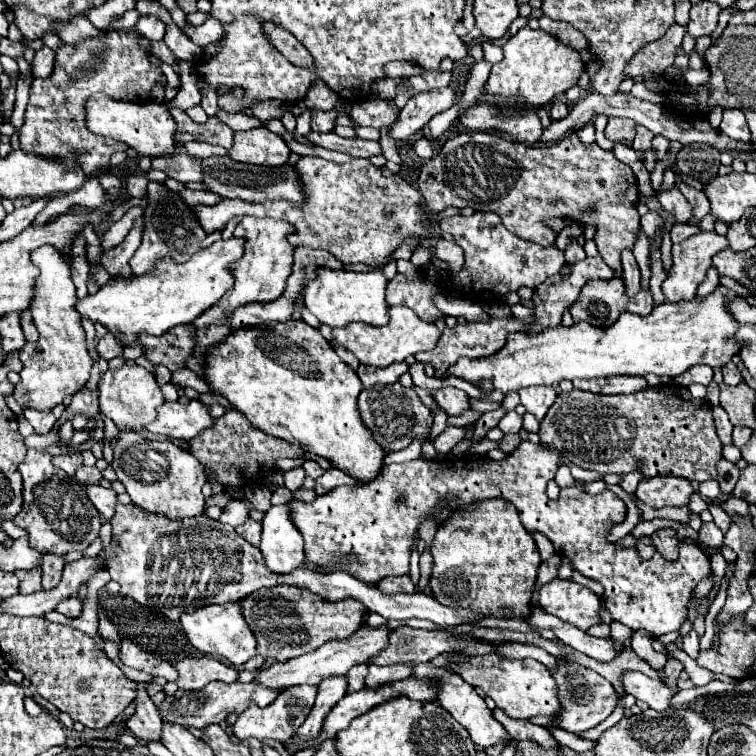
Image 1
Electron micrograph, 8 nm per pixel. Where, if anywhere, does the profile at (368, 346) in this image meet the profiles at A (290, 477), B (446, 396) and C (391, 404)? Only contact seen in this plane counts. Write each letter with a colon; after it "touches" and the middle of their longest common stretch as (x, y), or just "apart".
A: apart
B: apart
C: apart

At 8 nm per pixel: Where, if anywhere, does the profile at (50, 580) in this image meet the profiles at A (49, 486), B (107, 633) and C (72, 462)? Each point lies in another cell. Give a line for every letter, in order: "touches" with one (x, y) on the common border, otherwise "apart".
A: touches (54, 553)
B: apart
C: apart

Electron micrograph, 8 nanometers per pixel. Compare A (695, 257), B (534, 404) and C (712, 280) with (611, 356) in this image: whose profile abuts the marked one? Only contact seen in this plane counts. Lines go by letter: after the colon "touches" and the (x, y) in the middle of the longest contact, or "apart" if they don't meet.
A: touches (680, 301)
B: touches (535, 385)
C: touches (709, 294)

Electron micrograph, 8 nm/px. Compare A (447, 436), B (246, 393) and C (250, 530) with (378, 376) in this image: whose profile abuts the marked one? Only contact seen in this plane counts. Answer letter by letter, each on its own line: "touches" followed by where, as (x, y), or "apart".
A: apart
B: touches (360, 379)
C: apart

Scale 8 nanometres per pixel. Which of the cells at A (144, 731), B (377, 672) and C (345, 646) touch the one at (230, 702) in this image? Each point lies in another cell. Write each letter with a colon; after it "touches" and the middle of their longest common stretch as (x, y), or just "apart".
A: touches (159, 714)
B: apart
C: touches (267, 685)

